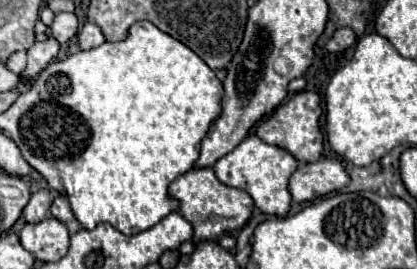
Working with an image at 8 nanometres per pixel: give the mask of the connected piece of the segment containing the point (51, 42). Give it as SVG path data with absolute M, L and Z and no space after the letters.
M47 38L43 42L35 42L31 48L29 48L29 54L27 54L27 68L25 72L21 72L23 78L33 78L37 76L59 52L59 42L55 38Z

